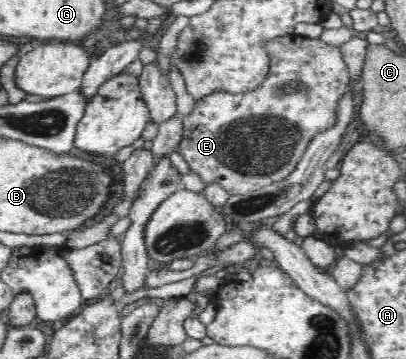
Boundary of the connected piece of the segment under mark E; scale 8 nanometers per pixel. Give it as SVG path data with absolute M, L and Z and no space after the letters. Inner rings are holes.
M293 34L266 43L266 52L270 60L269 73L258 88L238 95L216 91L195 100L192 111L178 117L181 136L175 145L176 153L188 163L190 174L198 176L205 185L219 185L229 195L256 191L288 178L312 138L336 125L336 109L349 89L348 66L340 50L322 39L306 39Z

